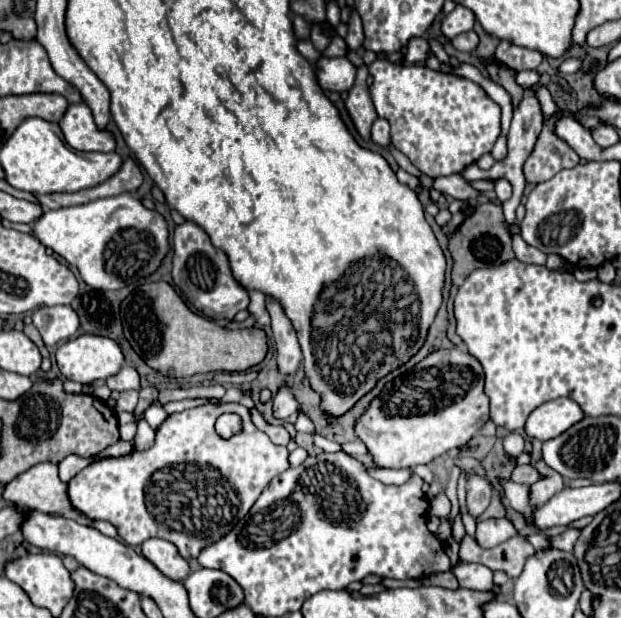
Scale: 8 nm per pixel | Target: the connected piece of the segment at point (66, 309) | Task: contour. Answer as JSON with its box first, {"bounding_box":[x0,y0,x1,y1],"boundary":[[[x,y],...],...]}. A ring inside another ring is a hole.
{"bounding_box":[33,305,79,345],"boundary":[[[69,305],[39,307],[33,311],[33,325],[39,329],[45,345],[71,339],[79,329],[79,317]]]}

